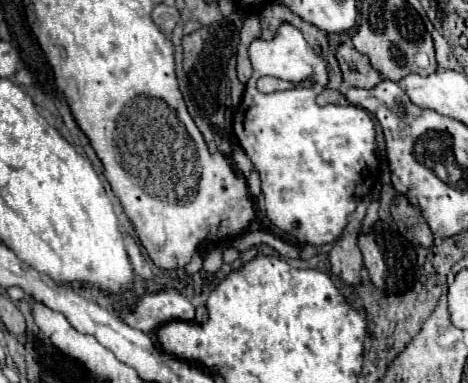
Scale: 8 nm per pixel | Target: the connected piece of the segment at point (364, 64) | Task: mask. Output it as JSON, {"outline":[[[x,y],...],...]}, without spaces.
{"outline":[[[338,45],[334,55],[342,69],[342,77],[348,85],[358,89],[374,89],[382,81],[382,77],[370,67],[368,59],[362,53],[358,53],[352,45]]]}

